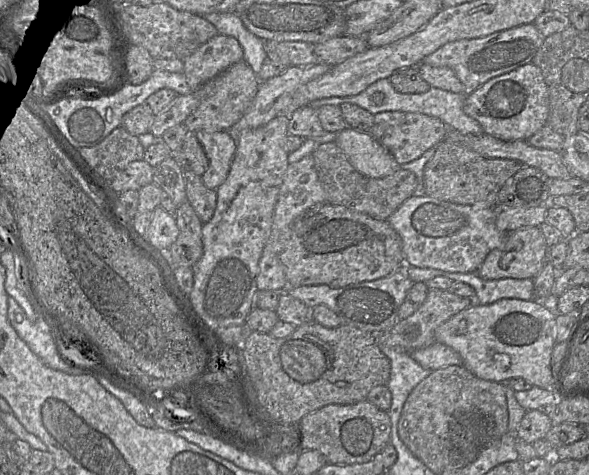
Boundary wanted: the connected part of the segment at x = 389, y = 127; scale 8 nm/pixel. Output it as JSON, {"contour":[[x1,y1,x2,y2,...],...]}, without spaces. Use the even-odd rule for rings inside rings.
{"contour":[[388,111,376,114,371,134,384,146,400,165,420,158,426,151,440,144,449,128,438,118,422,113]]}

